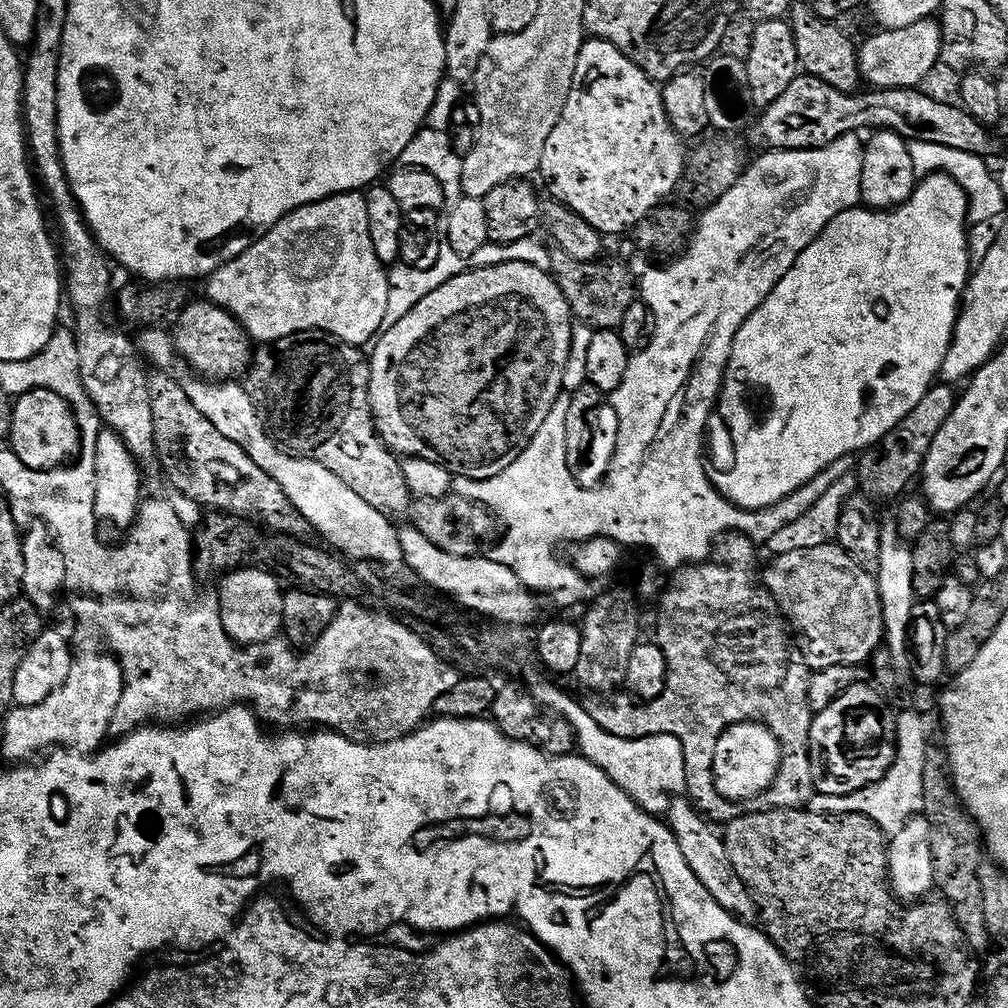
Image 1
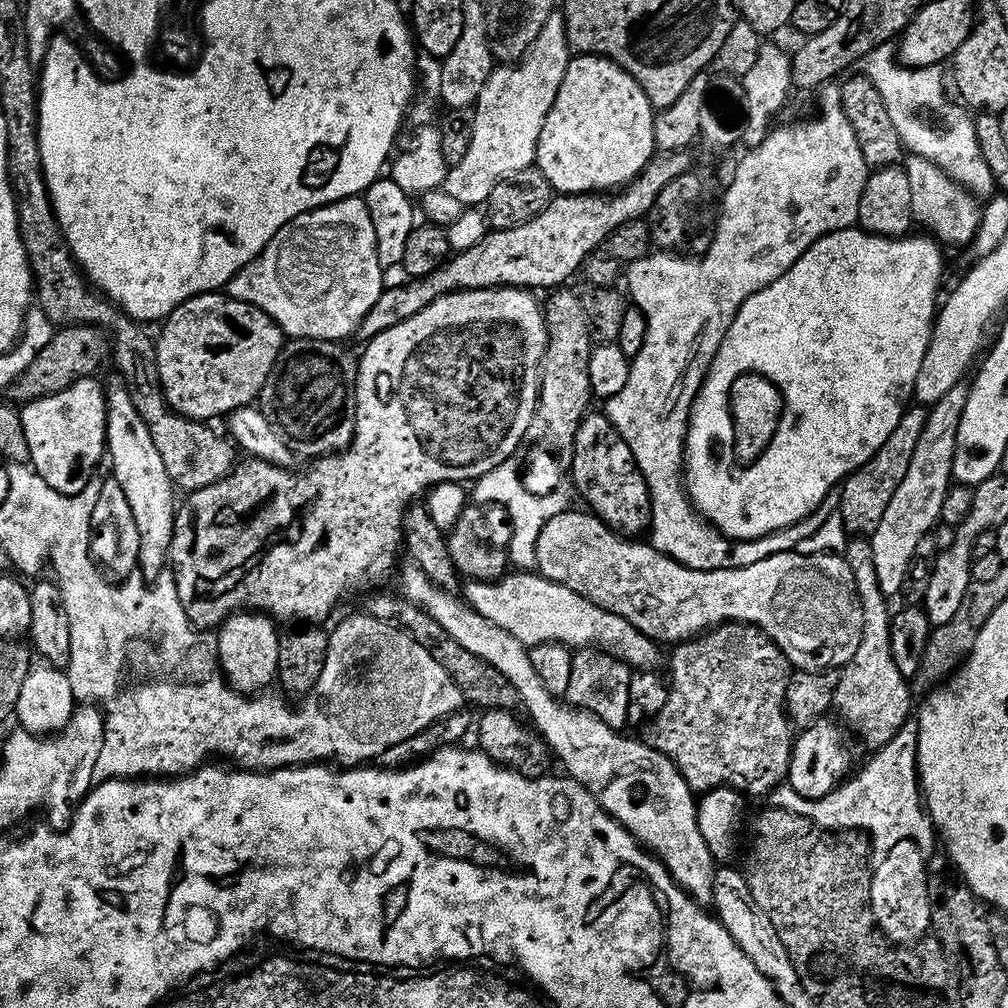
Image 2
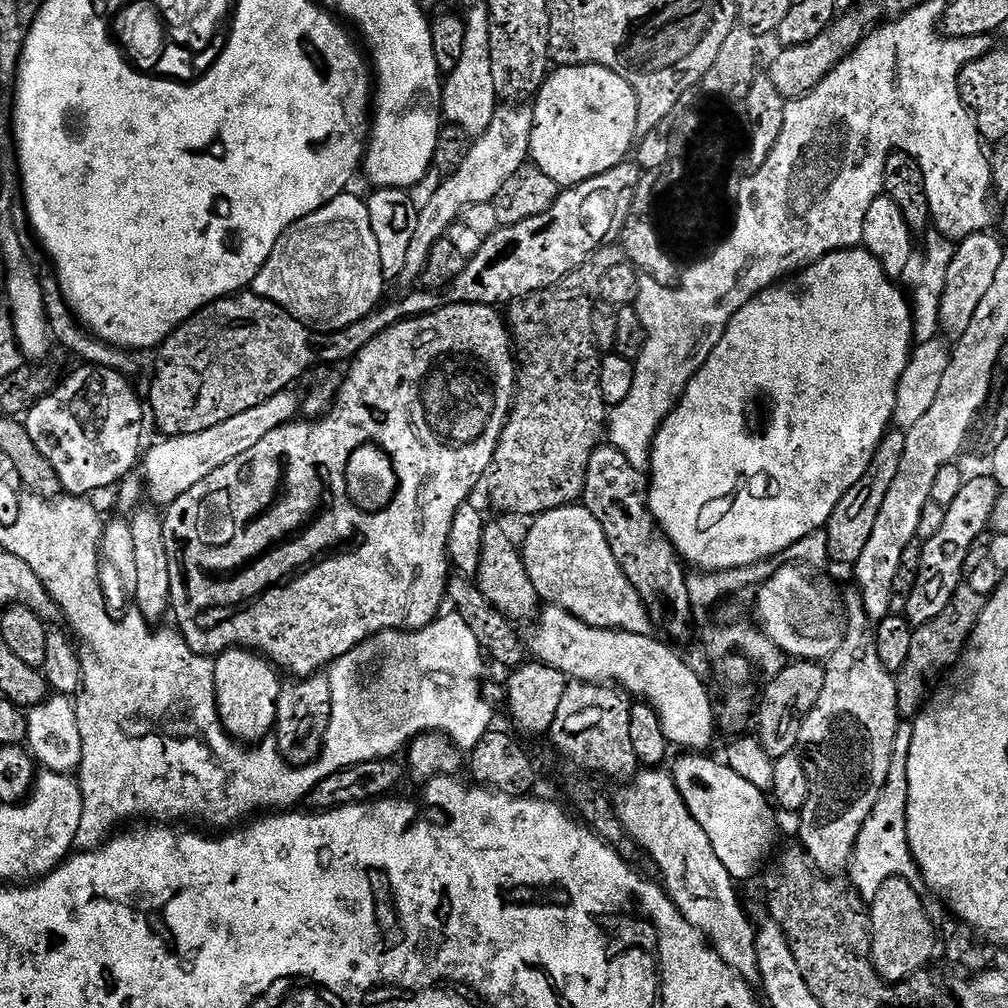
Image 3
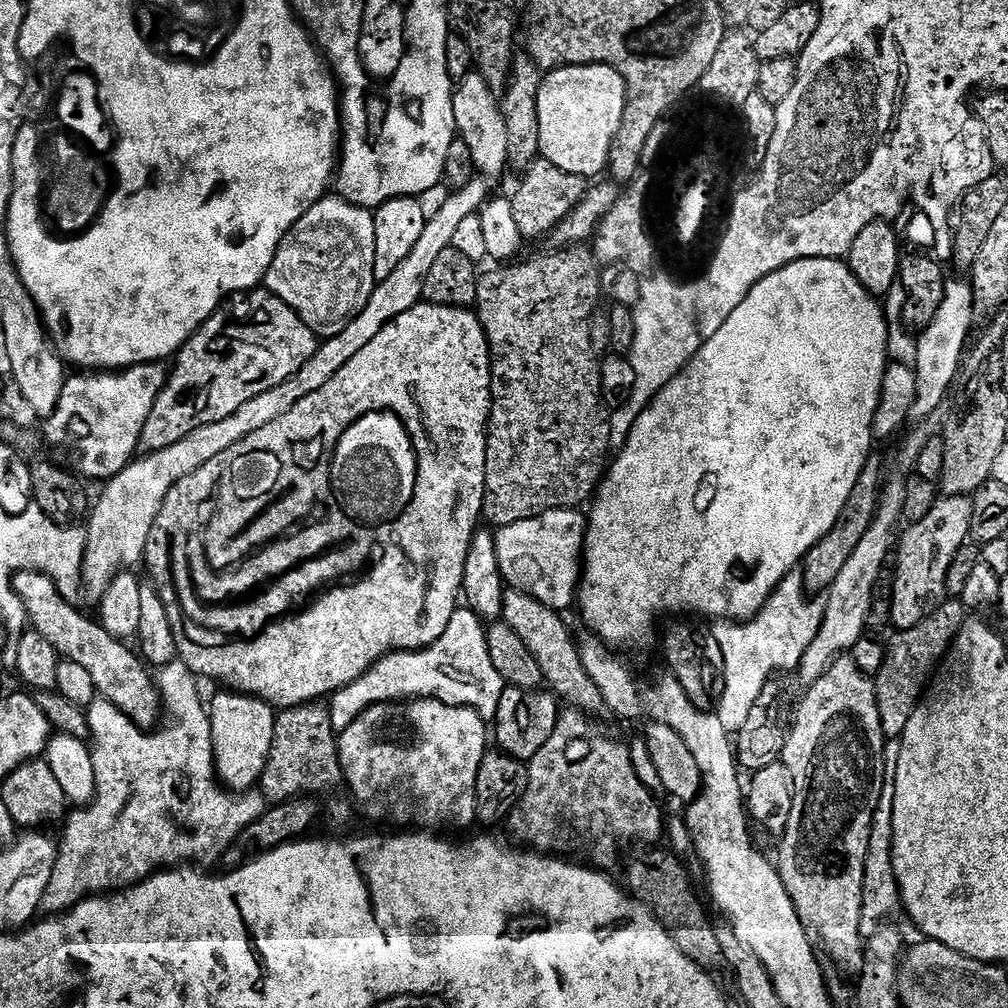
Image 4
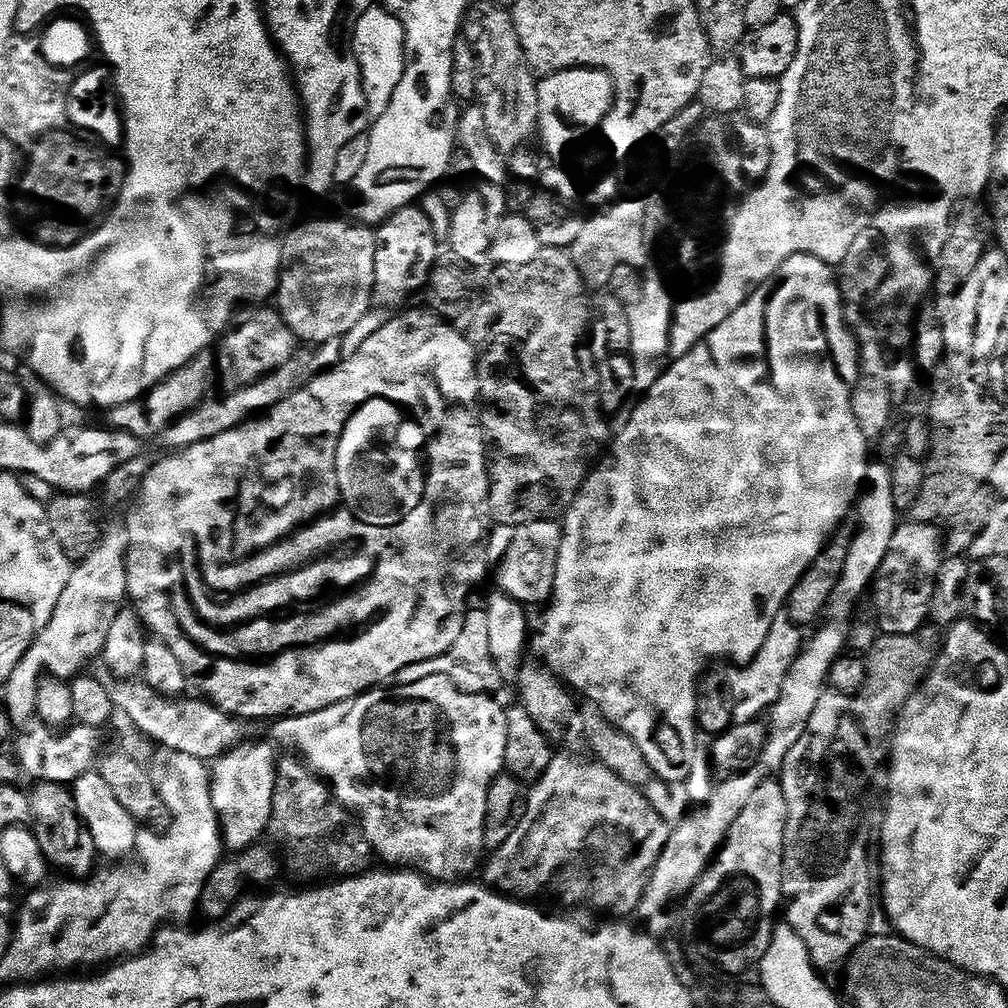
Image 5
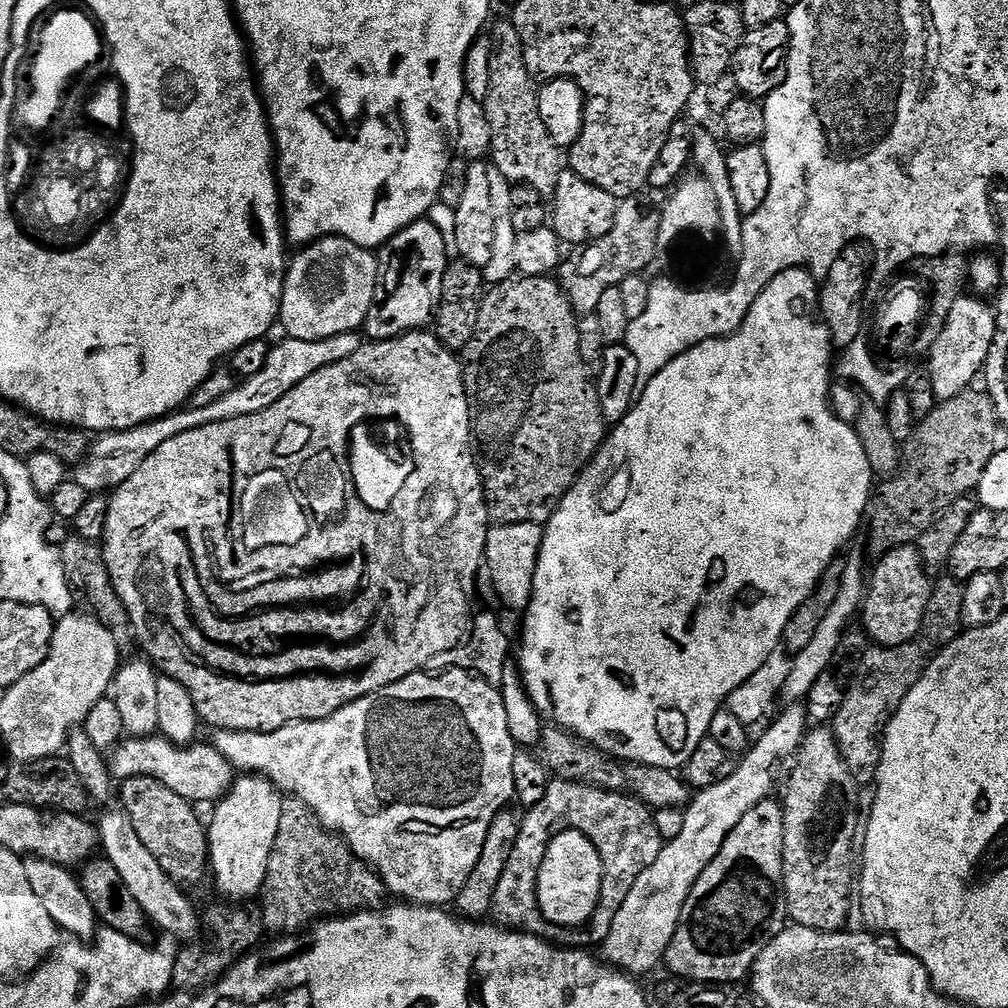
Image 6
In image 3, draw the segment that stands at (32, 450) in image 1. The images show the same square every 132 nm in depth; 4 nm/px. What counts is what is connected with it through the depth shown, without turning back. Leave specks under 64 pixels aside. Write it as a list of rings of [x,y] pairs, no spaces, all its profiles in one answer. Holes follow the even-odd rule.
[[[80,366],[65,384],[63,381],[49,396],[42,398],[27,412],[26,423],[30,439],[33,440],[34,446],[38,446],[38,450],[42,450],[42,458],[46,458],[50,466],[54,466],[61,489],[67,495],[91,497],[91,492],[100,492],[111,484],[119,485],[131,473],[128,471],[135,464],[137,467],[138,457],[142,452],[140,435],[144,432],[146,404],[141,393],[139,396],[128,380],[131,379],[125,373],[109,368]]]

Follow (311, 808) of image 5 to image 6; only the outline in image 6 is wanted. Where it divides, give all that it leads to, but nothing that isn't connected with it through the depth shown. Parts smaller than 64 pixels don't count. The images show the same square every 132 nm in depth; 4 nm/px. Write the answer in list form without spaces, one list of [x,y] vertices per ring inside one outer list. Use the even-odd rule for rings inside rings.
[[[295,798],[285,799],[282,806],[282,822],[278,822],[278,838],[274,840],[274,850],[270,858],[270,866],[268,867],[268,883],[266,885],[267,892],[263,897],[262,911],[264,914],[264,923],[269,929],[272,928],[276,934],[296,934],[301,930],[307,929],[309,926],[315,925],[317,922],[335,917],[337,914],[343,913],[345,910],[379,910],[385,907],[386,901],[389,899],[390,893],[384,880],[369,865],[365,864],[359,856],[354,855],[352,848],[345,842],[344,837],[332,832],[325,826],[319,818],[317,818],[314,810],[310,808],[305,800],[297,800]]]

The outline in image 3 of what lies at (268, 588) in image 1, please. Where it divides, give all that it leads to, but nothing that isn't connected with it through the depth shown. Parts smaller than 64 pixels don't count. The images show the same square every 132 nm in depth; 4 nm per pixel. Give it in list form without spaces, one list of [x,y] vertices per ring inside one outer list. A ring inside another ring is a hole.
[[[231,648],[220,653],[215,657],[212,669],[216,709],[220,715],[220,724],[228,735],[249,746],[267,739],[276,727],[278,698],[282,687],[281,673],[260,653],[249,652],[247,648]]]

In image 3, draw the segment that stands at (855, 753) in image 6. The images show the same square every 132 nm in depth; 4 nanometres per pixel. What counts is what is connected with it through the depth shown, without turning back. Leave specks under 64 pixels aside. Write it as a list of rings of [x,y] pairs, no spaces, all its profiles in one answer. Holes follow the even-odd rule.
[[[967,582],[961,583],[950,606],[946,606],[946,610],[938,614],[938,618],[930,618],[928,624],[921,624],[913,631],[906,662],[902,662],[902,670],[895,673],[901,717],[915,718],[924,711],[934,691],[934,685],[941,679],[942,673],[951,669],[959,660],[964,647],[968,645],[968,639],[972,637],[974,626],[980,624],[985,603],[986,597],[978,594],[978,590],[971,588]]]

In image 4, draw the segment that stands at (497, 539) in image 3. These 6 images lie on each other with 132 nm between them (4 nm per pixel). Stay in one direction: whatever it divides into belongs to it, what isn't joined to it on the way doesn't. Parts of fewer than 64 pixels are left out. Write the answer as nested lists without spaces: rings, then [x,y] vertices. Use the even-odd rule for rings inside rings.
[[[515,590],[505,591],[503,623],[511,626],[518,634],[518,638],[526,642],[526,650],[530,650],[534,658],[538,658],[538,667],[542,669],[547,687],[568,708],[578,708],[593,718],[599,717],[599,712],[603,713],[606,708],[602,690],[598,690],[598,686],[594,686],[594,678],[586,674],[586,666],[582,666],[578,640],[572,637],[572,632],[564,619],[561,613],[538,602],[538,598],[530,594]]]

